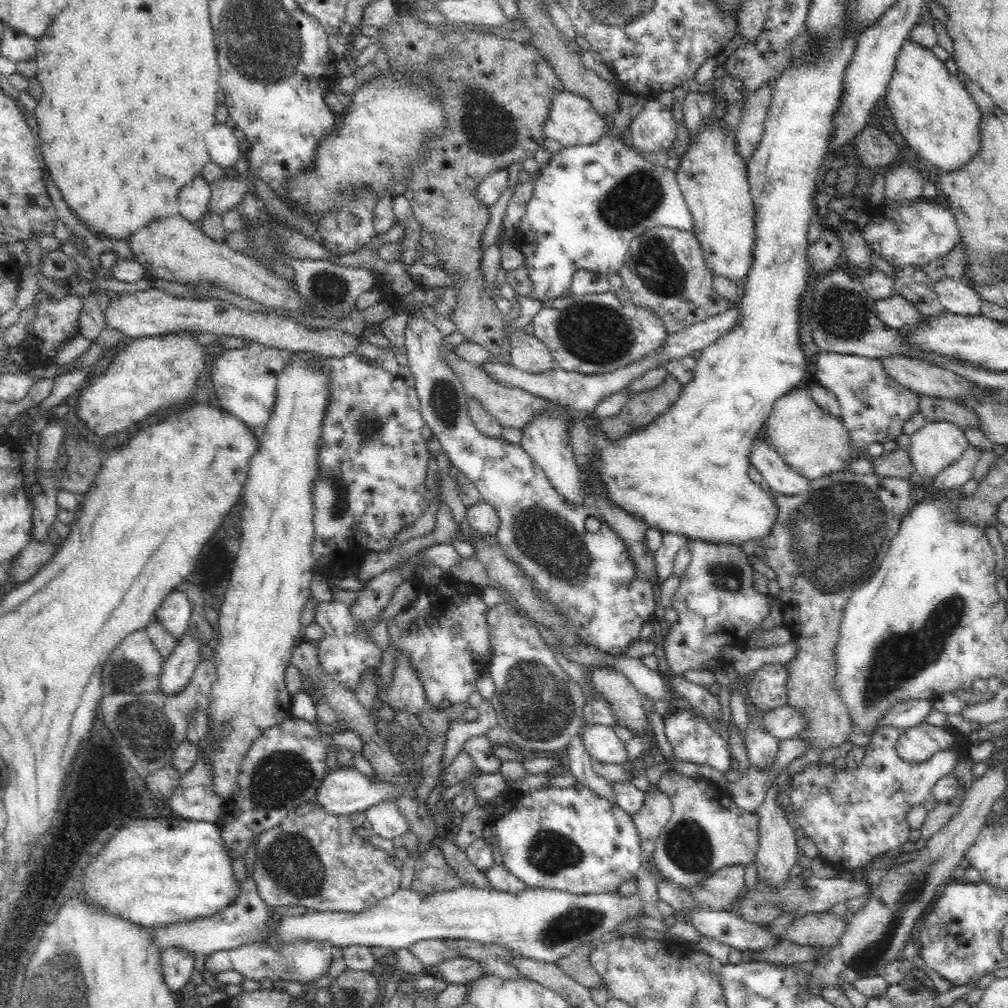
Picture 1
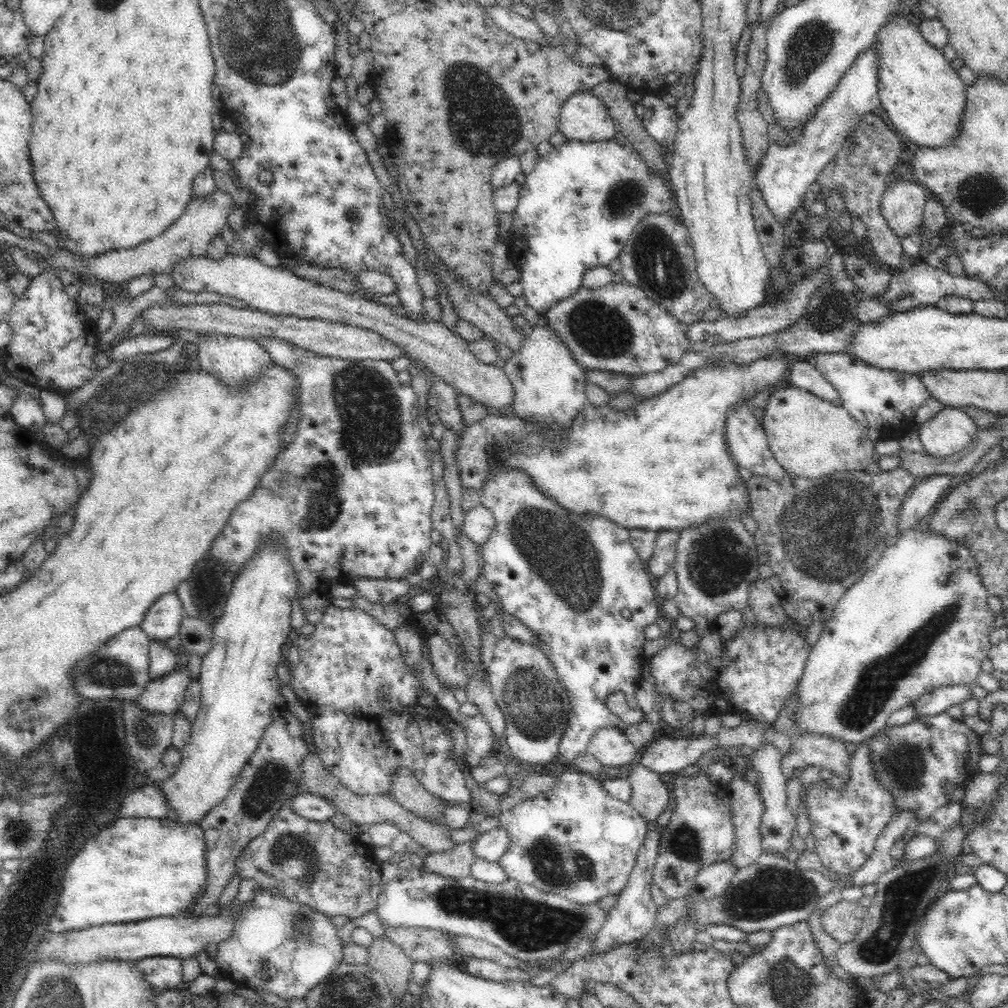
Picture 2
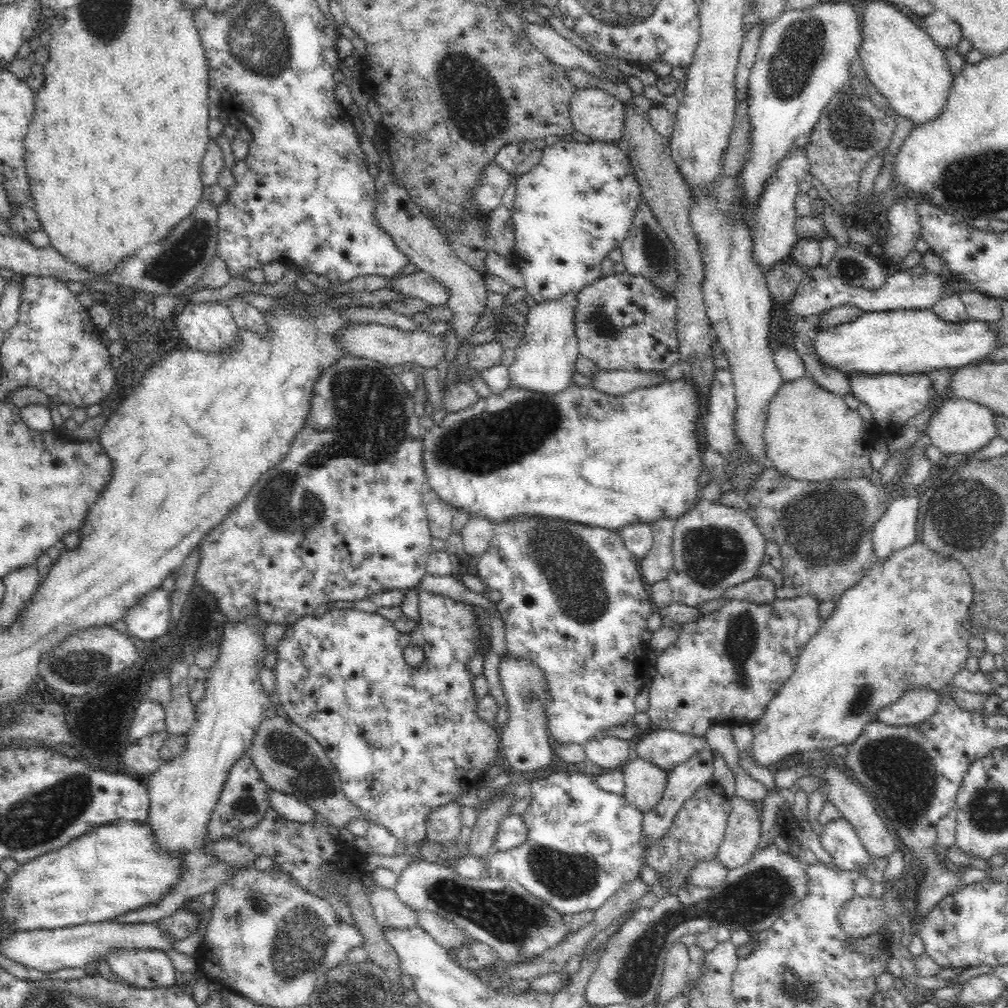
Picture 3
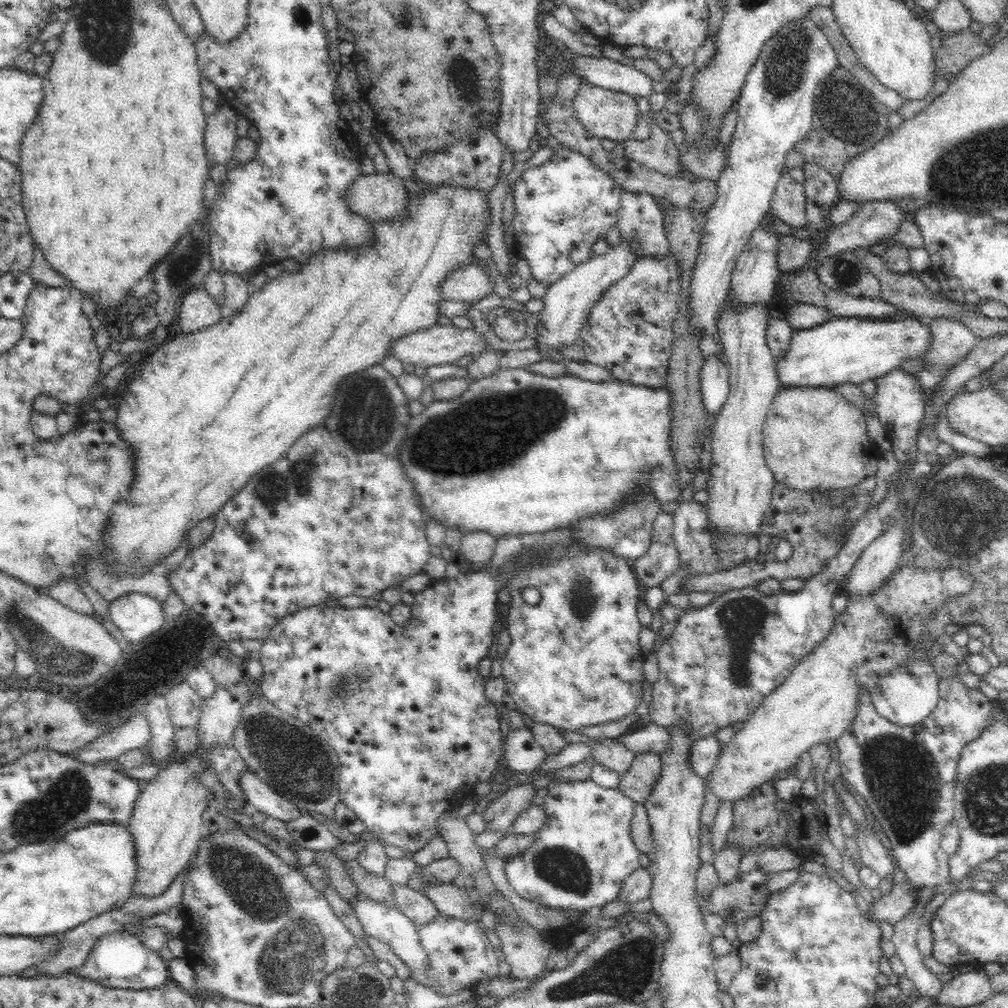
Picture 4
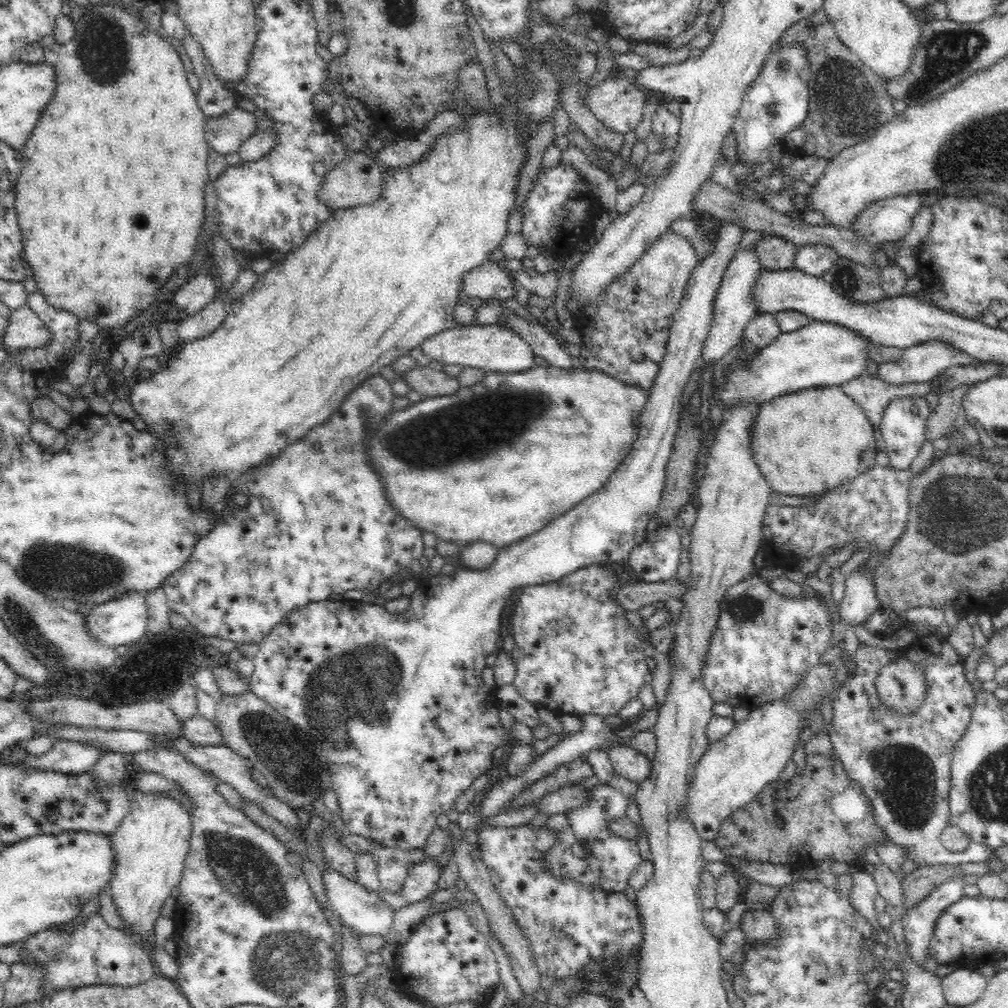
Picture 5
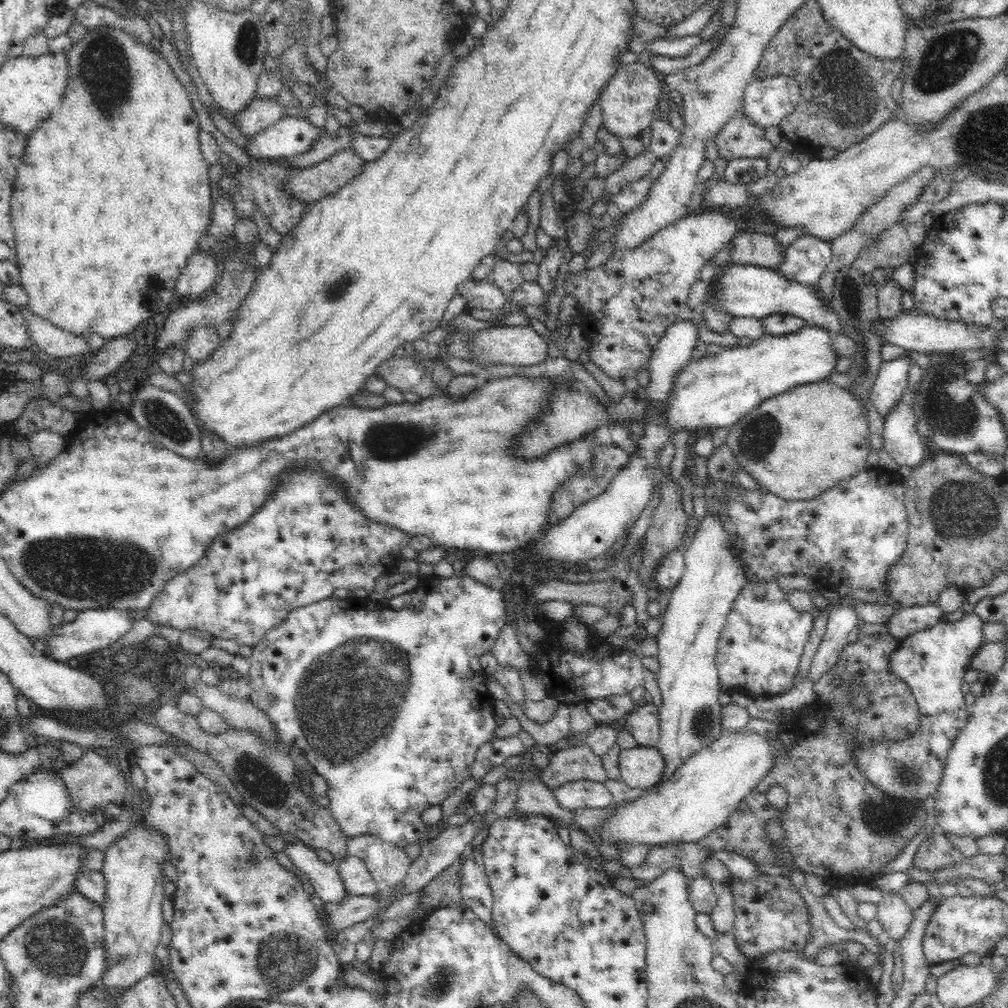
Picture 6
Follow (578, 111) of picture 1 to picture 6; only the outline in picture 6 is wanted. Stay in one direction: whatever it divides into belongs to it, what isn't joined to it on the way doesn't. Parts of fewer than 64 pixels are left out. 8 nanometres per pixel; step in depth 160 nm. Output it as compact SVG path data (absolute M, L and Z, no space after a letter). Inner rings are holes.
M635 61L618 68L600 94L603 127L616 137L628 138L636 138L648 129L659 104L659 97L666 91L662 82L663 76L664 74L650 69L642 61Z

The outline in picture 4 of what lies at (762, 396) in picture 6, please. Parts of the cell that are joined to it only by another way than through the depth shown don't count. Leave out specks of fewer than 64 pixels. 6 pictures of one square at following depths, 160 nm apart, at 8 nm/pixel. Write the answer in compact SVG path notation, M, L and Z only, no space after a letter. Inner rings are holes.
M914 315L894 316L894 318L842 318L836 317L828 322L816 326L799 329L791 338L789 349L783 357L777 358L778 375L782 387L806 386L806 387L834 387L841 383L853 383L860 385L866 380L876 380L885 376L891 370L908 359L923 360L929 351L932 335L926 319L920 319Z

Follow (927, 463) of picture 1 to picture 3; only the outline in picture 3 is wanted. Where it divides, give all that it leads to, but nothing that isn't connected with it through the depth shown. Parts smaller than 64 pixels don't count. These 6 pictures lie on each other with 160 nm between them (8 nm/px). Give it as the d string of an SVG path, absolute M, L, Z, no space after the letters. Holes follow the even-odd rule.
M948 398L930 417L924 433L930 438L931 444L944 455L944 459L956 453L969 457L996 437L994 413L988 407L976 402Z

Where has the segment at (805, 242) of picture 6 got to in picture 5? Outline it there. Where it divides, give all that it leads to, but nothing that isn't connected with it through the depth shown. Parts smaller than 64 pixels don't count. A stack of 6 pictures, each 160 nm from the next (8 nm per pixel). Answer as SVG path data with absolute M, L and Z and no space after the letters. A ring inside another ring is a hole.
M812 244L800 246L795 254L794 267L812 276L821 276L839 254L830 246Z

